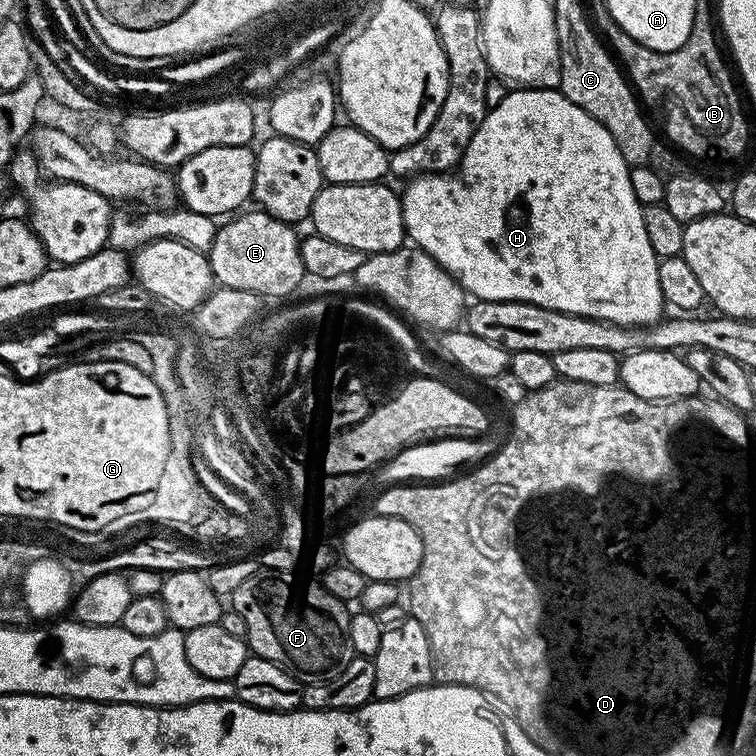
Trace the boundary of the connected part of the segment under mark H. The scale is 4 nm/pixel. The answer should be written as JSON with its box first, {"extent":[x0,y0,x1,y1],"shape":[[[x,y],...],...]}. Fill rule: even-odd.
{"extent":[400,86,666,328],"shape":[[[520,86],[509,91],[498,106],[488,109],[482,126],[478,126],[474,138],[470,138],[470,146],[466,146],[466,154],[462,154],[460,165],[453,172],[430,172],[426,176],[411,177],[405,184],[408,185],[402,191],[400,205],[407,239],[443,266],[469,297],[490,302],[530,302],[534,306],[566,314],[605,320],[623,328],[644,328],[661,319],[663,312],[660,311],[665,311],[666,305],[662,289],[658,286],[660,260],[654,254],[654,246],[650,246],[646,225],[642,223],[644,209],[638,198],[634,198],[634,190],[630,186],[630,165],[622,158],[610,130],[586,114],[582,106],[574,106],[574,102],[557,89]]]}

